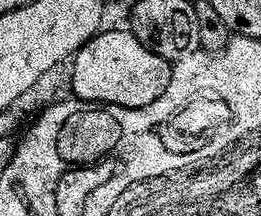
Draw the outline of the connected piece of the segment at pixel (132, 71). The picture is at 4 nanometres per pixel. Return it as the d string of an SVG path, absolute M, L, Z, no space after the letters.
M113 29L110 33L98 32L76 57L72 58L73 93L78 101L89 101L92 105L118 105L124 109L151 107L167 91L171 83L173 65L167 59L155 55L132 31L125 33Z

